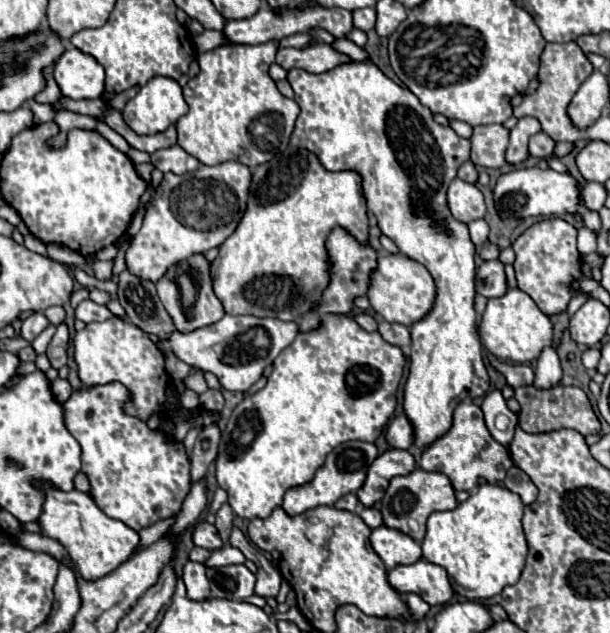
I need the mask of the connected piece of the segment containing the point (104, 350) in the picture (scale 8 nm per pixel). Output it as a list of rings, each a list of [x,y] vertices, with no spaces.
[[[118,317],[102,323],[88,323],[74,337],[74,359],[82,385],[90,387],[122,381],[130,389],[132,401],[126,405],[126,413],[146,421],[154,411],[174,411],[174,405],[170,405],[164,395],[164,389],[170,381],[164,369],[164,353],[154,349],[154,343],[142,329],[124,323]]]

